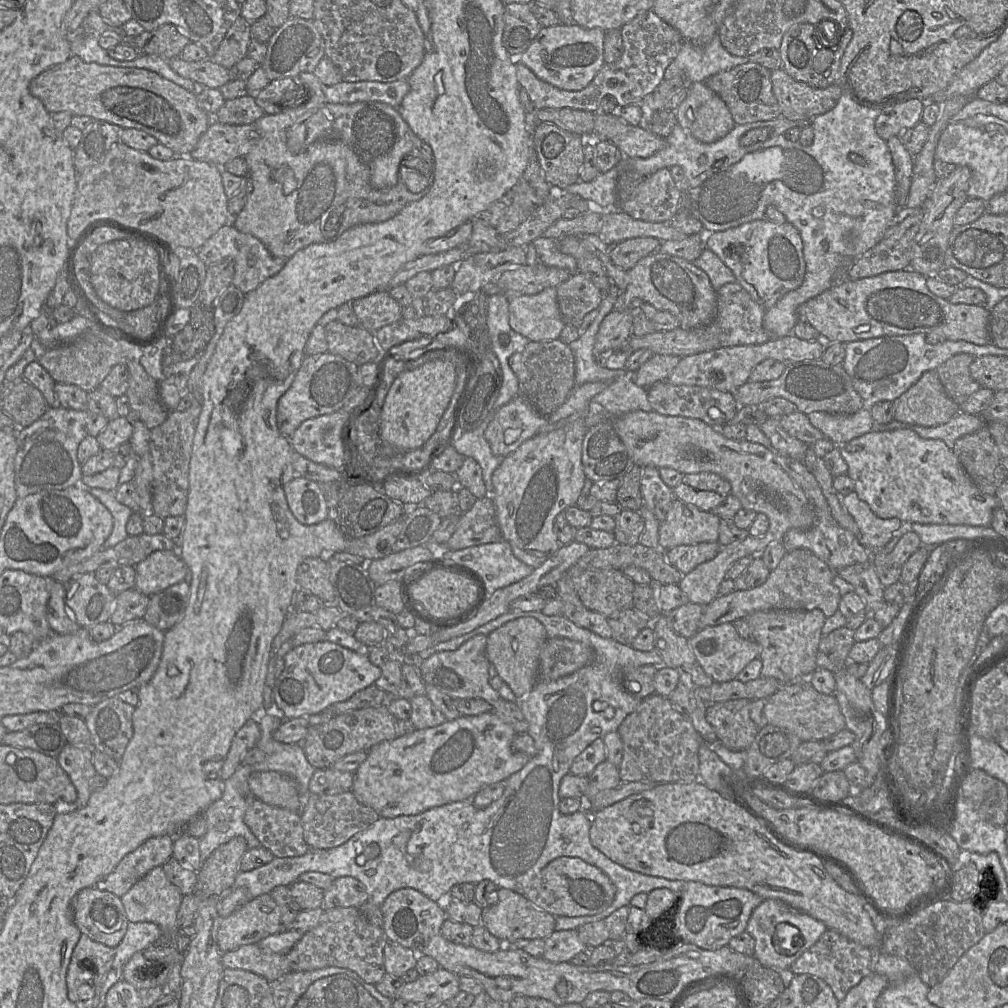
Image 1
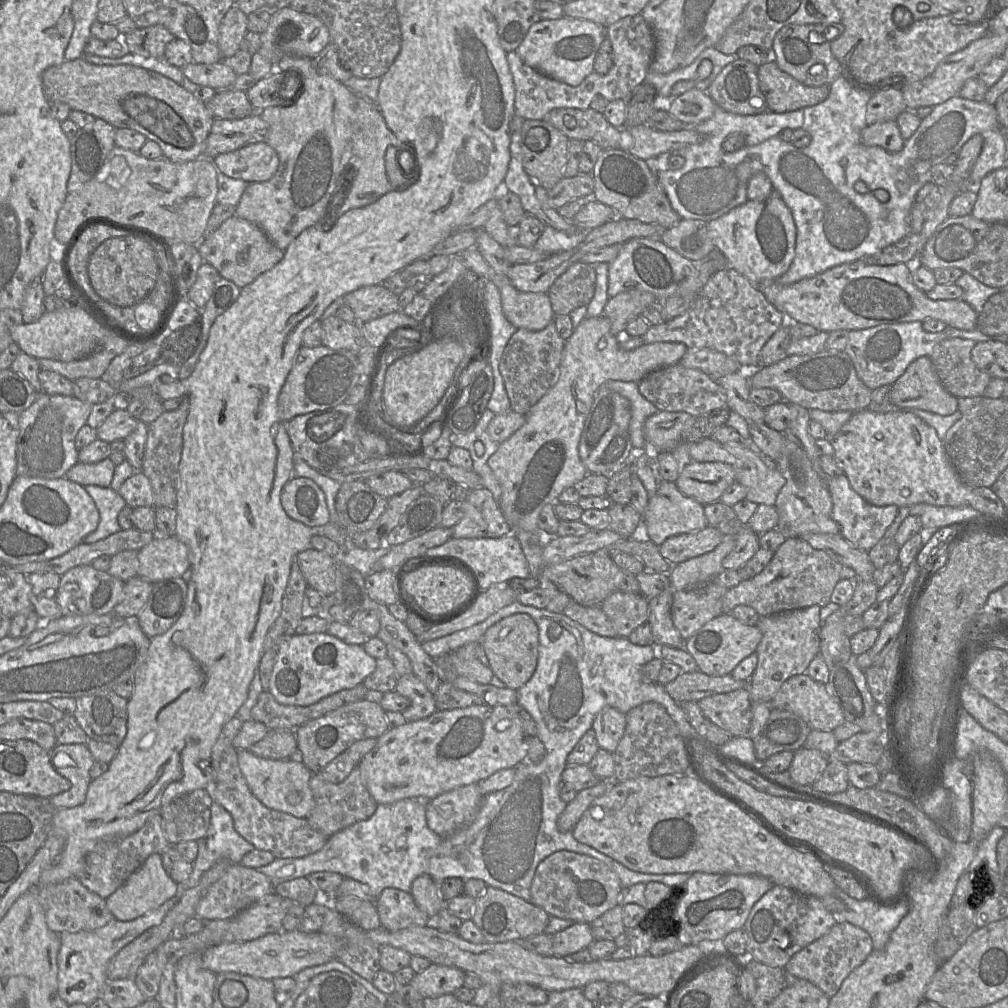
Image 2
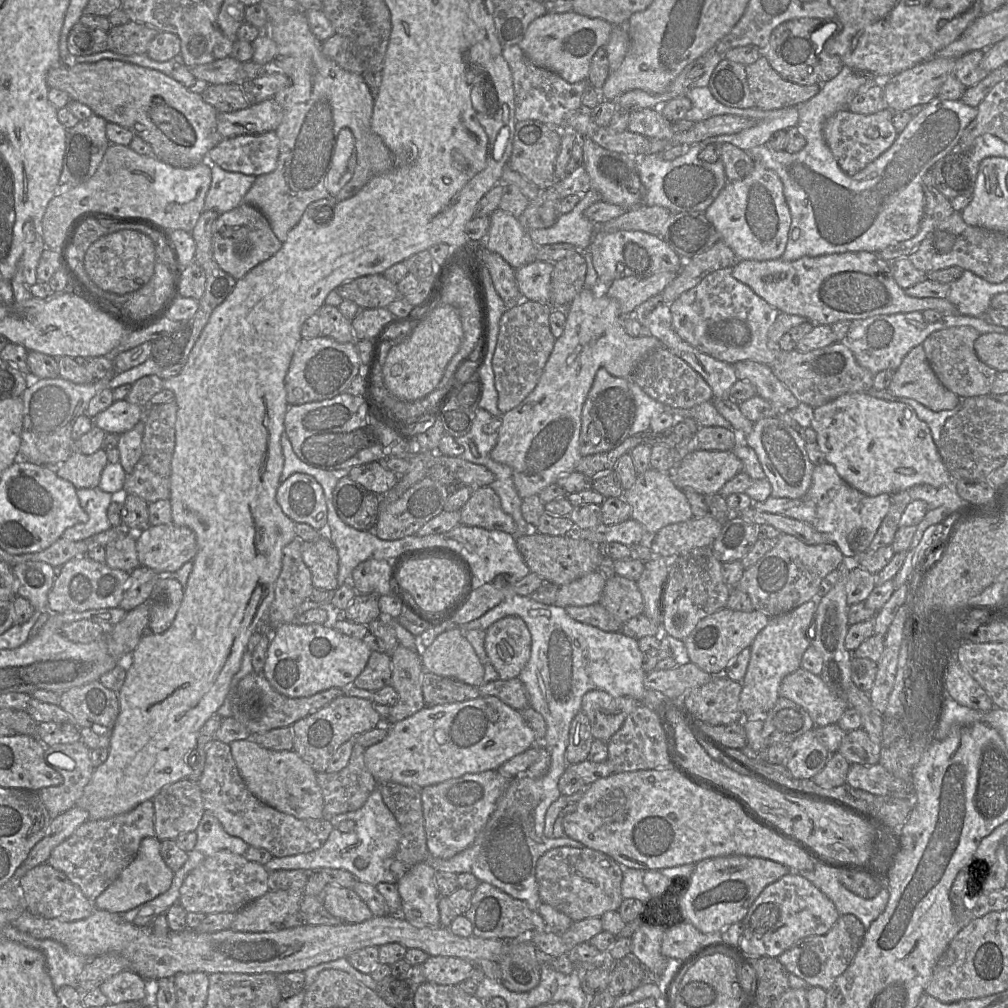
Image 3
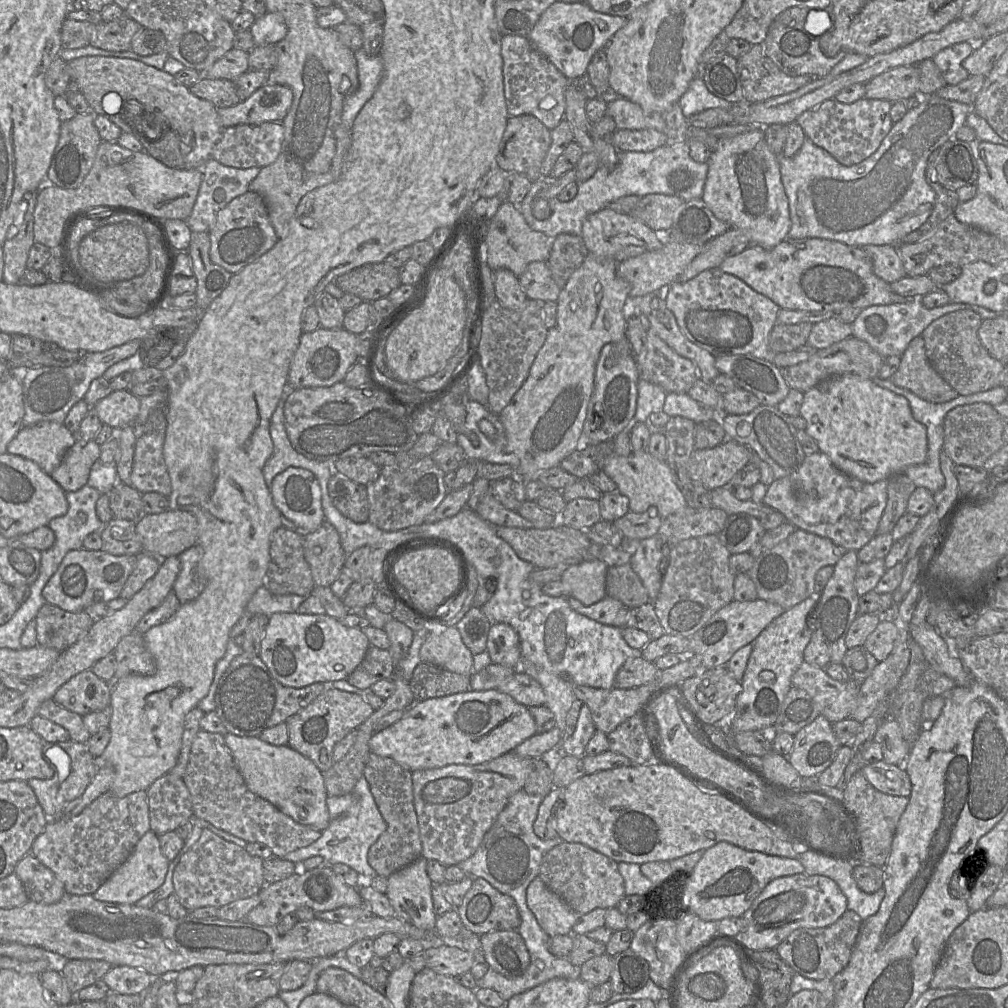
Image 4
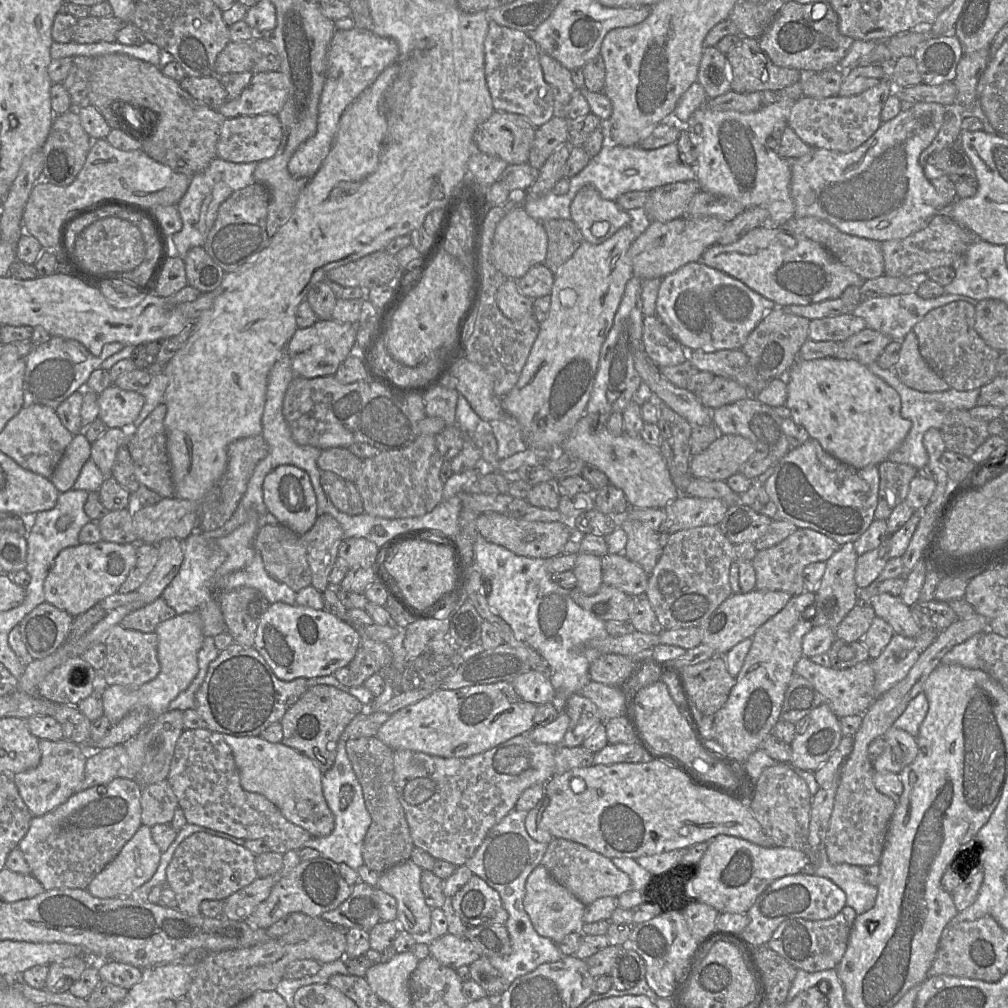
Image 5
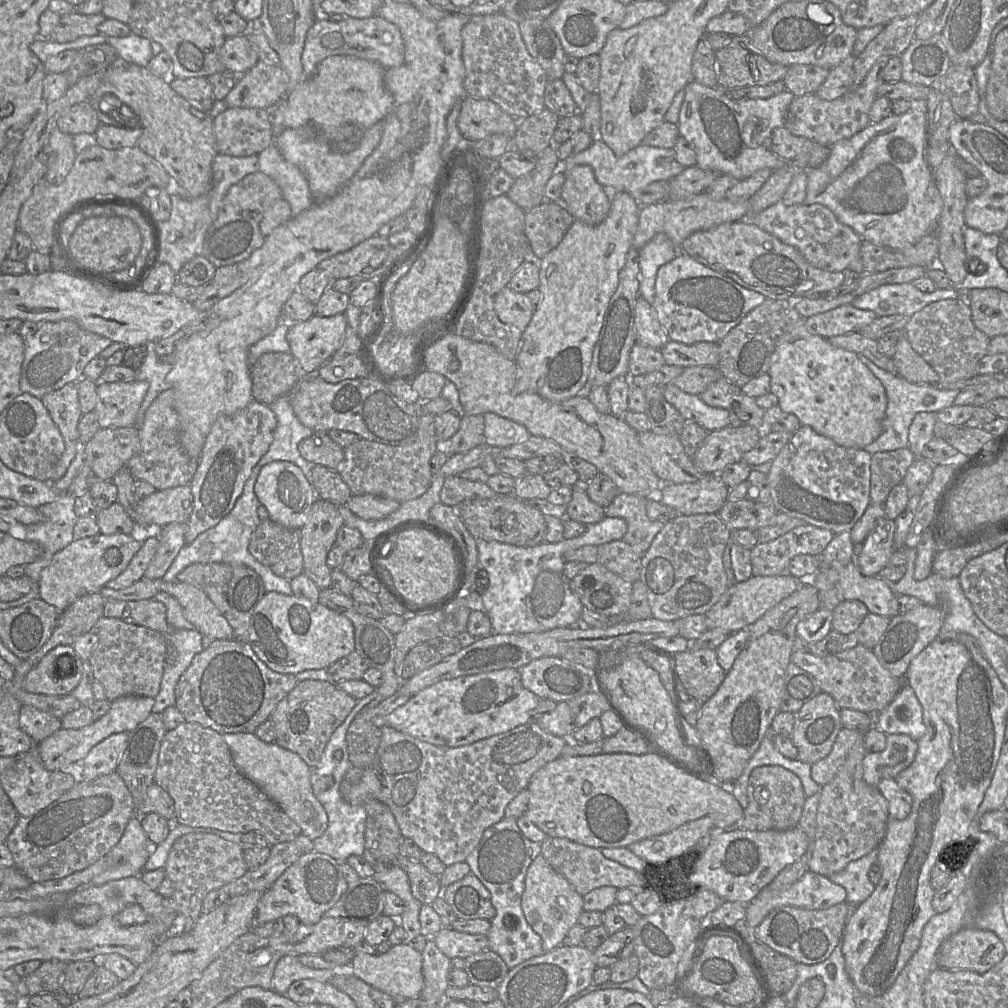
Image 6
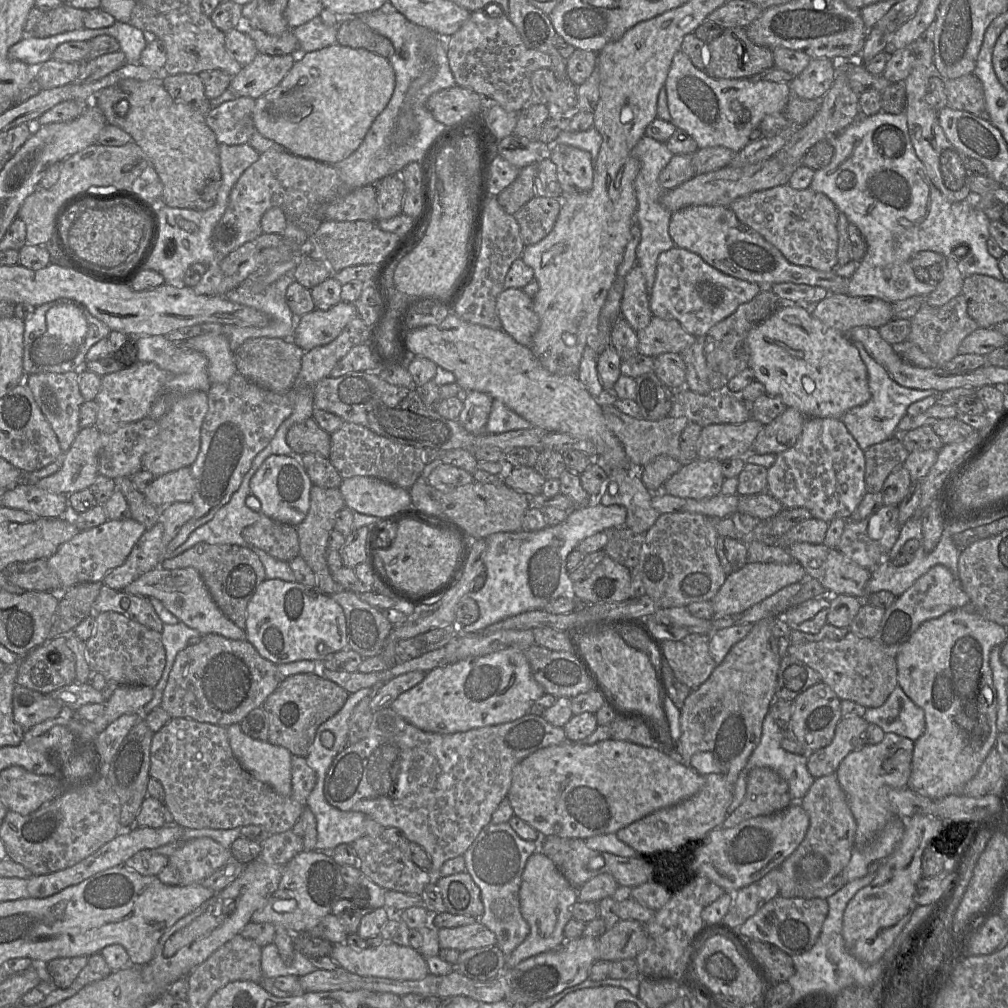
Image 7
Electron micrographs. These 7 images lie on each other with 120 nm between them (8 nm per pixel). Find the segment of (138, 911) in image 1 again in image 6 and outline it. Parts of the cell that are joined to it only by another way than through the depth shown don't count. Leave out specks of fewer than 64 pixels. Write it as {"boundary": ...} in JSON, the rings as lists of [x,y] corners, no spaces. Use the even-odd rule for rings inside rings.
{"boundary":[[[133,816],[127,823],[119,842],[107,853],[108,869],[95,876],[91,883],[103,885],[109,881],[140,876],[153,844],[146,836],[140,818]]]}

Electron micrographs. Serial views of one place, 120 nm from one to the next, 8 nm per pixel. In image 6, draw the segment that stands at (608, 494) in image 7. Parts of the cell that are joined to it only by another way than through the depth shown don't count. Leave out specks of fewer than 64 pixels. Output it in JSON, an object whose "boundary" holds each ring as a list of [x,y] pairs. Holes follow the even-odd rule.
{"boundary":[[[619,492],[605,509],[606,516],[622,518],[627,523],[623,541],[643,555],[666,522],[650,520],[646,513],[647,498]]]}

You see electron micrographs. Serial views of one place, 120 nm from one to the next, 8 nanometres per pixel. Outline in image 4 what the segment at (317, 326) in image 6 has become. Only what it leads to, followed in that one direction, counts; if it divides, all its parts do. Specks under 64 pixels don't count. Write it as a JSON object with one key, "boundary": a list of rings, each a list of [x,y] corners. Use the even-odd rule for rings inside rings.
{"boundary":[[[319,327],[317,330],[302,333],[299,346],[293,356],[290,365],[288,384],[293,389],[329,387],[338,382],[342,382],[350,368],[359,361],[357,354],[357,336],[344,328],[325,329]]]}

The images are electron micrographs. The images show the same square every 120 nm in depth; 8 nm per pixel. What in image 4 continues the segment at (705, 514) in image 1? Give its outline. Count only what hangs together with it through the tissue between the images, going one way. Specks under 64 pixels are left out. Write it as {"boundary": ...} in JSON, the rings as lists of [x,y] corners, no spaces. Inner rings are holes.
{"boundary":[[[648,451],[632,452],[626,457],[613,453],[606,459],[602,471],[615,482],[618,492],[628,498],[632,512],[649,512],[665,519],[688,506],[666,461],[652,457]]]}

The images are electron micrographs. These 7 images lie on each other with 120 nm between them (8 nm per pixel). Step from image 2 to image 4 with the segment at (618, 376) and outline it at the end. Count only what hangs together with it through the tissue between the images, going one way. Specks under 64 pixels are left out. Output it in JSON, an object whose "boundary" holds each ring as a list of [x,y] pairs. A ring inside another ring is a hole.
{"boundary":[[[587,255],[566,285],[560,289],[557,304],[557,322],[548,329],[546,340],[538,351],[529,374],[509,404],[499,414],[504,426],[506,452],[515,454],[520,461],[523,481],[533,481],[541,471],[557,467],[561,461],[583,444],[583,426],[587,407],[594,390],[596,365],[601,349],[626,337],[626,320],[630,309],[629,282],[616,274],[617,262]]]}

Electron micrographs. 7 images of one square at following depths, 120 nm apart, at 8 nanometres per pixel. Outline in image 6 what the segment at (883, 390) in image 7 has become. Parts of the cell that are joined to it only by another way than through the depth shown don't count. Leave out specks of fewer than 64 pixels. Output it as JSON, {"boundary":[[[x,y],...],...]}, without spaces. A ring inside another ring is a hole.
{"boundary":[[[858,354],[861,361],[881,381],[887,396],[887,408],[882,421],[882,433],[864,449],[870,454],[882,451],[892,451],[908,447],[909,427],[919,412],[936,412],[954,405],[954,400],[961,390],[938,389],[932,384],[915,384],[898,374],[881,369],[863,354]]]}

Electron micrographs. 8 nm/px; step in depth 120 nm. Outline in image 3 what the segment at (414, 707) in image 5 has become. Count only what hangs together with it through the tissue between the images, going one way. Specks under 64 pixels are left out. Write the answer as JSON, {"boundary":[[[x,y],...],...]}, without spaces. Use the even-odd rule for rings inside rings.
{"boundary":[[[479,696],[463,702],[425,706],[389,726],[383,740],[365,749],[365,764],[377,784],[393,782],[422,789],[465,774],[496,770],[535,744],[536,735],[519,711],[495,696]]]}

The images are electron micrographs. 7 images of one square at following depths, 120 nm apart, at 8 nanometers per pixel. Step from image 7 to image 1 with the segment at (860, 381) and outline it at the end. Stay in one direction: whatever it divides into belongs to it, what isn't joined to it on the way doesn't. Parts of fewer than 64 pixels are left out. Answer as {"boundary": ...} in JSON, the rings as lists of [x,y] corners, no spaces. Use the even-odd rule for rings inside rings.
{"boundary":[[[905,426],[901,429],[892,431],[877,431],[872,430],[860,437],[857,437],[845,444],[837,445],[838,450],[848,466],[847,475],[854,483],[854,491],[857,496],[866,502],[870,509],[882,519],[898,518],[901,521],[920,523],[920,524],[948,524],[948,525],[968,525],[968,526],[982,526],[990,527],[993,510],[1001,507],[999,499],[995,495],[987,495],[980,491],[980,489],[973,483],[970,477],[965,472],[960,464],[958,458],[953,451],[941,440],[938,439],[924,439],[921,438],[912,428],[912,426]]]}

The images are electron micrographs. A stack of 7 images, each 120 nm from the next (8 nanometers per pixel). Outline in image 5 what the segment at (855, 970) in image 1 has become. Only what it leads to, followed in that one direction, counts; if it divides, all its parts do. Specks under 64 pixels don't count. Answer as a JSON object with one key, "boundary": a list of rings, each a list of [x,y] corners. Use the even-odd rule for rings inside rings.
{"boundary":[[[846,905],[833,918],[824,920],[807,920],[803,918],[786,920],[774,931],[767,946],[797,969],[807,972],[834,969],[845,953],[850,931],[856,917],[855,910]]]}

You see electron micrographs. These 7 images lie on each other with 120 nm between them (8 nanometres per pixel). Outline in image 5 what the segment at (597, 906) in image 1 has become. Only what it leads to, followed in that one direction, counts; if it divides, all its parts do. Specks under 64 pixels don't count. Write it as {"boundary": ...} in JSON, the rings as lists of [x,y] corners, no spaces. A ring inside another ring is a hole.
{"boundary":[[[561,838],[552,839],[541,864],[559,884],[569,890],[585,906],[598,898],[618,897],[622,893],[632,890],[630,877],[618,869],[611,859],[577,842]]]}

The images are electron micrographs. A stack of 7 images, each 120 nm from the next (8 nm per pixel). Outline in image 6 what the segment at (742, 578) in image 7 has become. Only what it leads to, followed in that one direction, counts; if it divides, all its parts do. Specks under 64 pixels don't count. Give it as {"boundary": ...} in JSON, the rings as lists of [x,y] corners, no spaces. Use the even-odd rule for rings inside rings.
{"boundary":[[[753,575],[747,581],[730,586],[720,600],[706,613],[707,629],[721,628],[730,633],[749,629],[767,611],[797,591],[800,586],[800,580],[792,575]]]}

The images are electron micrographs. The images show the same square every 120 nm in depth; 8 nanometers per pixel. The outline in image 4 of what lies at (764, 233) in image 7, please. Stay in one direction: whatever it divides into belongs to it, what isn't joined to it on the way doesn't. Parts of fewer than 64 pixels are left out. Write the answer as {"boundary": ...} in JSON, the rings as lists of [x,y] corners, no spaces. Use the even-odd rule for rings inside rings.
{"boundary":[[[864,245],[861,248],[871,259],[875,275],[885,282],[892,283],[906,276],[896,246]]]}

